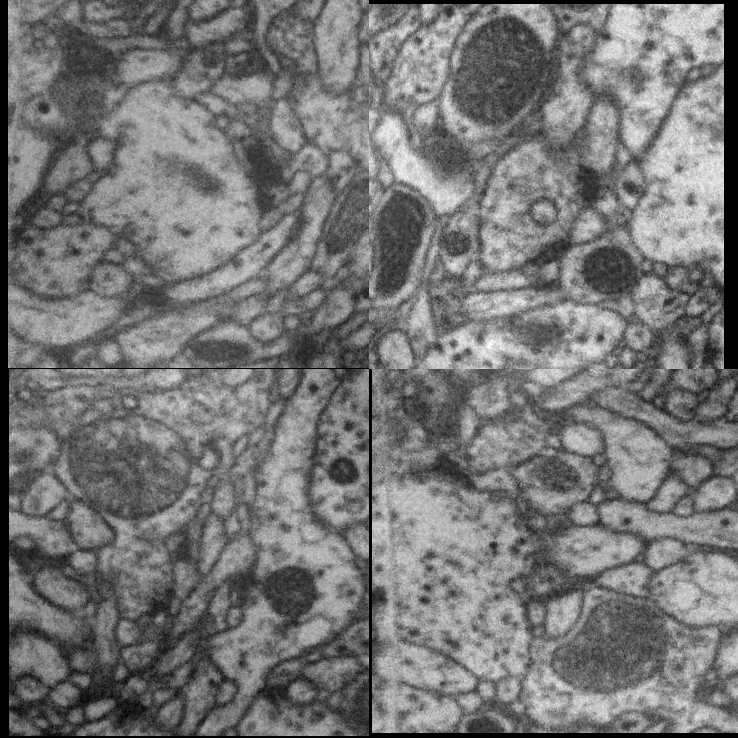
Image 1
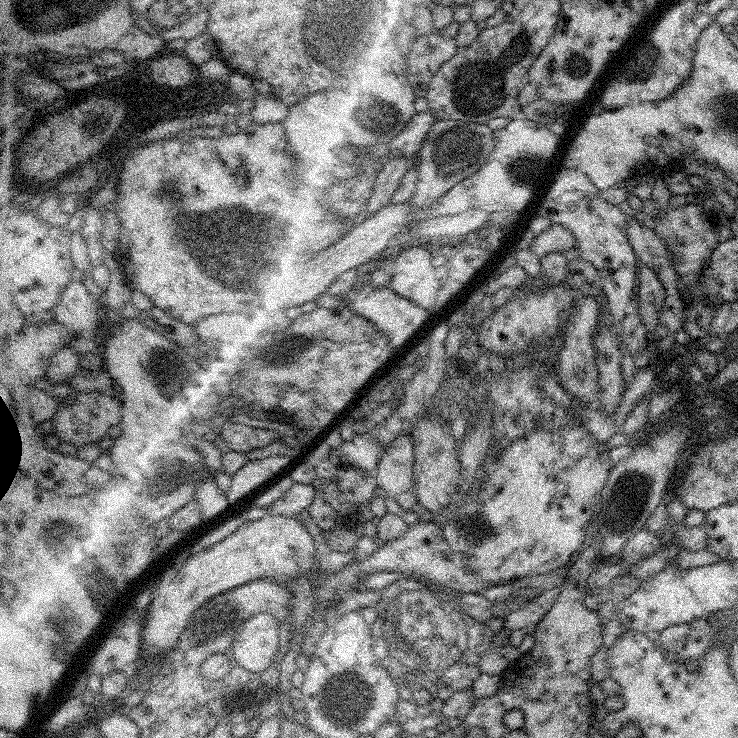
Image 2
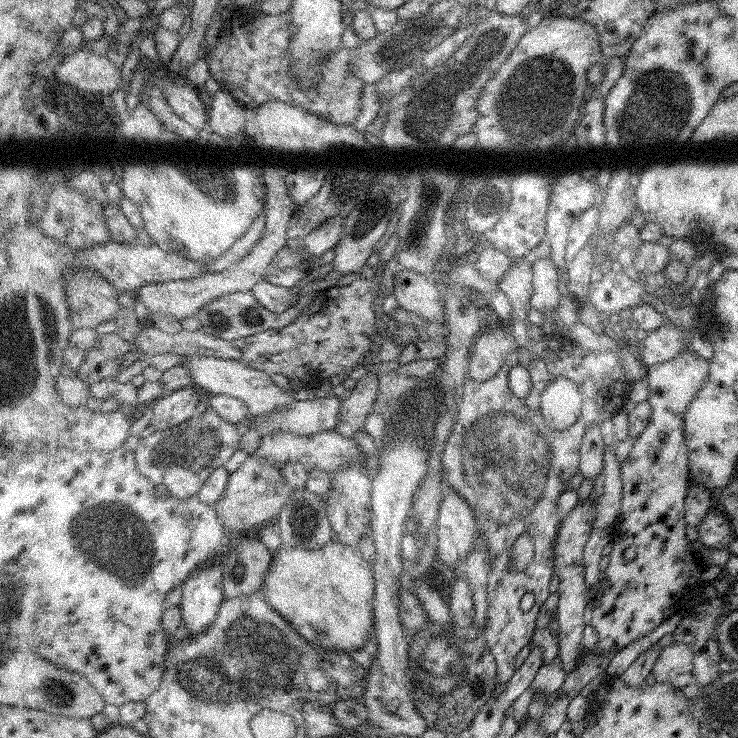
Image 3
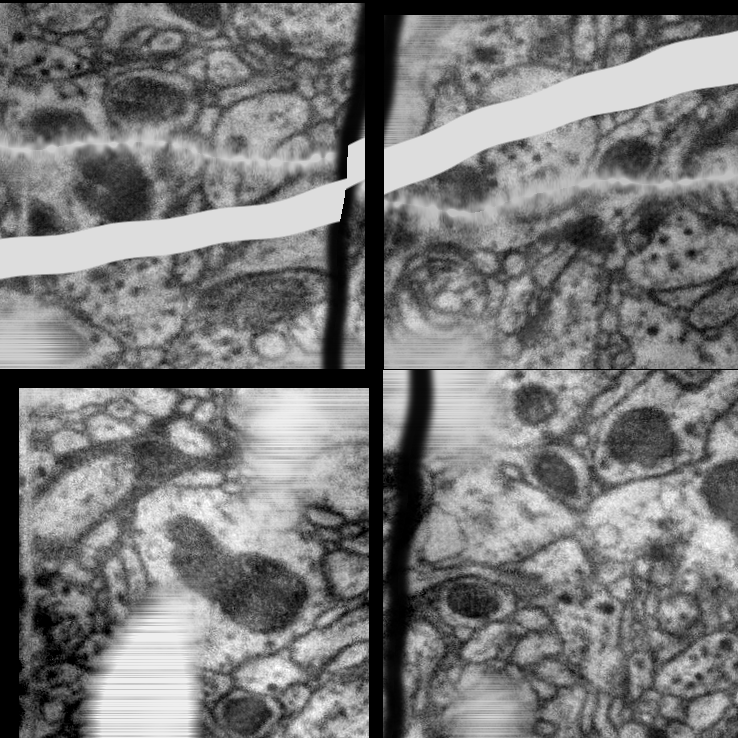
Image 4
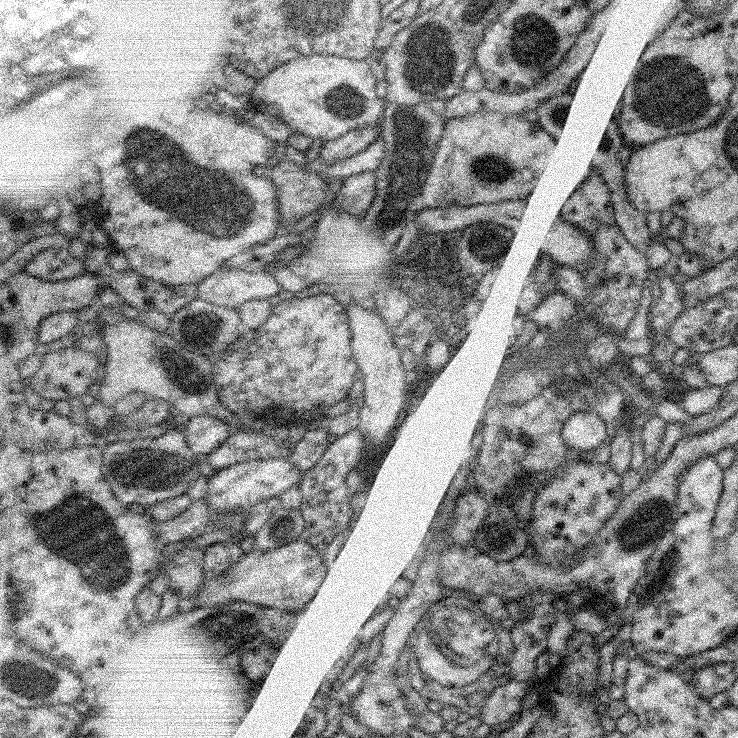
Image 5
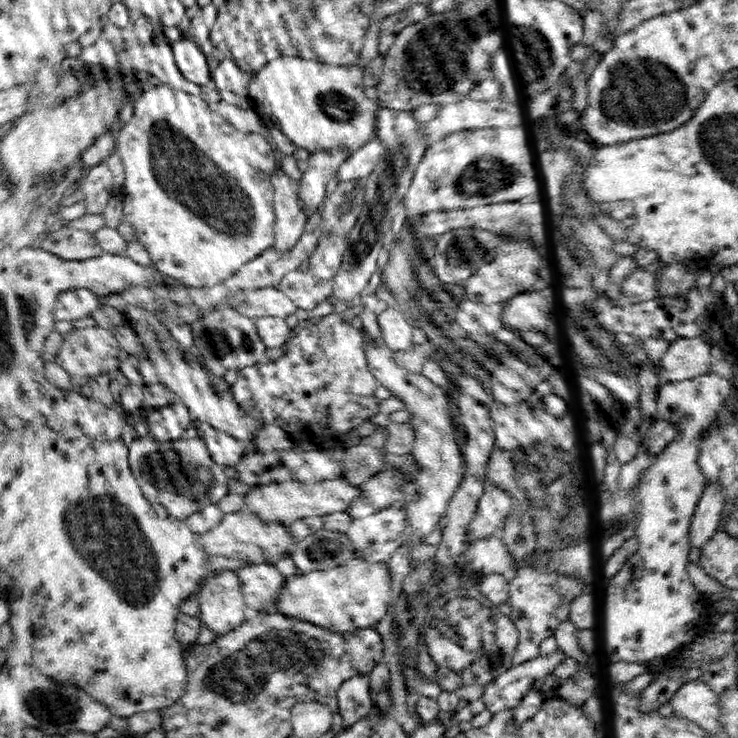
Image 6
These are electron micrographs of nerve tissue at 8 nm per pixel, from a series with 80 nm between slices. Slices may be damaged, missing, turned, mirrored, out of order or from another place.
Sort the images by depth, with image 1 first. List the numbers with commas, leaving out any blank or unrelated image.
1, 3, 6, 5, 4, 2

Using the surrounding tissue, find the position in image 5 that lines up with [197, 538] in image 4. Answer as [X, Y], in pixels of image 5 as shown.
[161, 153]

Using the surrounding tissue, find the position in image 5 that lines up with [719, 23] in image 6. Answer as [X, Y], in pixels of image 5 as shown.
[735, 19]

